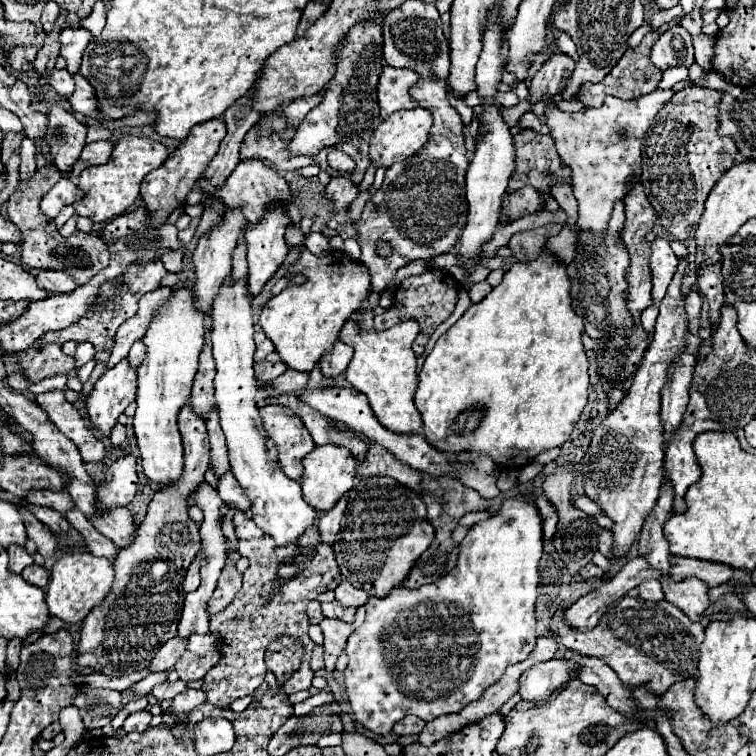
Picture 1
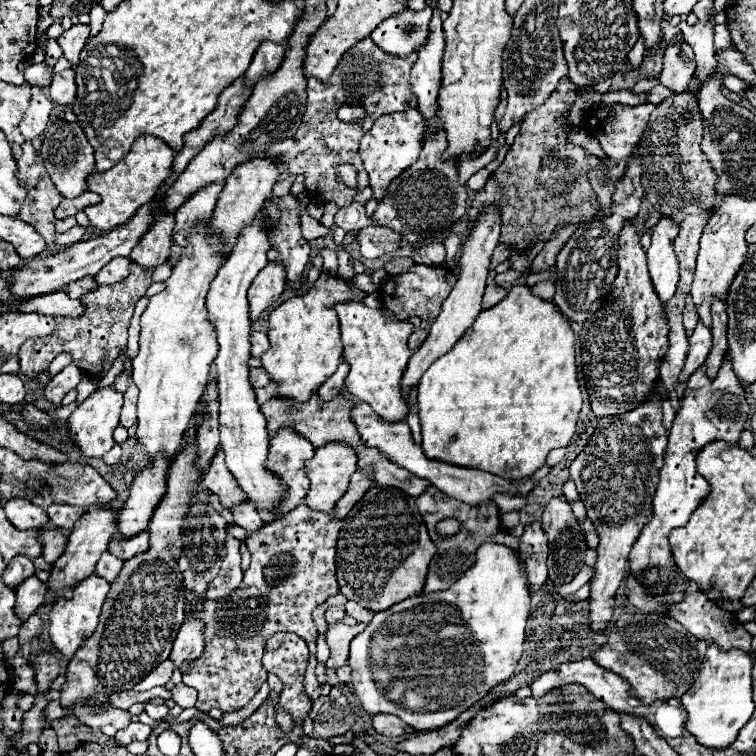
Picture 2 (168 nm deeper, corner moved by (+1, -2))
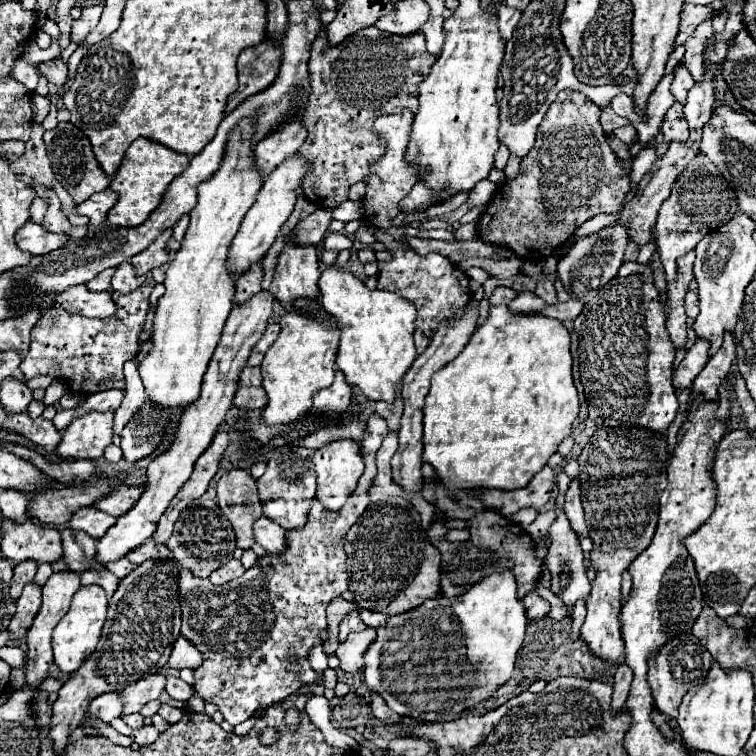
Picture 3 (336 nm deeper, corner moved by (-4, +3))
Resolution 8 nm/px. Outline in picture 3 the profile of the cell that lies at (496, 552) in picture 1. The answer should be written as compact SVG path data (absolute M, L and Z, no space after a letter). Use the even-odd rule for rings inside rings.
M501 571L479 581L459 599L435 597L403 615L389 617L385 627L377 629L377 641L365 655L365 685L379 693L385 703L401 717L419 721L437 721L455 717L477 703L489 699L507 683L515 669L517 651L523 645L527 629L525 607L517 599L517 585L511 571Z

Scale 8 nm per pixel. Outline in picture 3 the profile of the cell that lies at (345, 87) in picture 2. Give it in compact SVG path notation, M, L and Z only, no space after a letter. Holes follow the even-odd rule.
M325 23L321 27L321 33L313 41L313 53L311 53L311 87L313 95L309 97L309 105L305 107L303 119L307 119L307 139L303 147L299 149L301 155L313 157L313 171L303 179L301 187L305 197L315 205L323 209L339 207L343 201L347 201L347 191L353 183L363 181L369 173L369 167L385 153L385 143L379 139L379 135L373 131L373 123L381 115L393 115L403 109L417 111L417 89L419 83L429 75L435 55L427 51L423 33L417 31L413 35L391 35L383 33L377 27L367 27L357 31L355 35L349 35L339 45L327 45L325 35Z

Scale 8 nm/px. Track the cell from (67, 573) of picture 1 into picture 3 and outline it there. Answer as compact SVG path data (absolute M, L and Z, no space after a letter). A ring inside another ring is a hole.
M95 585L81 587L73 595L71 609L67 611L67 615L59 621L59 625L53 631L55 665L63 673L67 673L67 675L75 673L83 665L83 661L95 651L99 637L101 637L101 627L105 623L105 615L107 615L107 597L105 597L105 591L101 587L95 587Z

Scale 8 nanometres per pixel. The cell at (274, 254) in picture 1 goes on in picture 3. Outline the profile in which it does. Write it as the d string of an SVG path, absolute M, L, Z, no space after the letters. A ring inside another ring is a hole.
M261 291L259 295L253 295L247 303L243 303L243 307L233 307L233 311L225 323L219 347L215 349L215 355L213 355L213 359L207 367L207 373L203 377L199 399L193 401L185 409L185 413L181 415L181 423L179 423L179 429L175 433L175 441L169 447L169 451L159 455L147 467L147 485L145 485L145 491L143 491L139 503L135 503L135 507L131 511L127 511L127 515L121 515L117 519L115 527L111 527L99 539L97 555L95 555L99 565L107 565L111 561L119 561L119 559L127 557L129 551L143 545L155 533L159 517L163 515L163 511L167 509L171 499L177 495L177 491L183 487L183 483L189 479L195 461L211 445L219 425L225 421L225 413L231 409L231 401L237 391L239 375L241 375L243 367L247 365L247 359L249 359L255 343L261 339L261 335L267 327L267 319L273 311L273 301L275 299L271 299L271 293Z

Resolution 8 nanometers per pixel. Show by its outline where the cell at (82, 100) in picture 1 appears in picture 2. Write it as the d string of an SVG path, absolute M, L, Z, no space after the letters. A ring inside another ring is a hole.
M68 68L60 74L54 74L50 84L50 98L56 104L72 106L76 100L76 82L74 82L74 68Z

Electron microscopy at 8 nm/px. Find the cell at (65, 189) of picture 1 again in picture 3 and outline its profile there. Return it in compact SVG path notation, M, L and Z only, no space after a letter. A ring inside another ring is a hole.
M107 189L103 193L95 193L91 195L85 203L81 203L77 207L79 215L87 215L91 225L101 225L107 217L107 213L111 211L111 207L117 203L119 195L113 191L113 189Z

